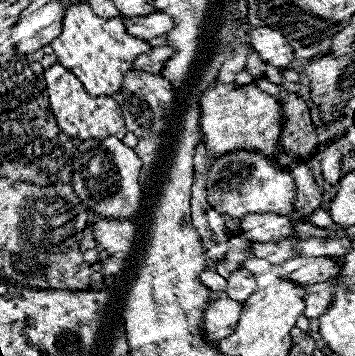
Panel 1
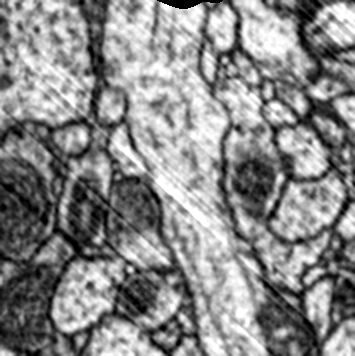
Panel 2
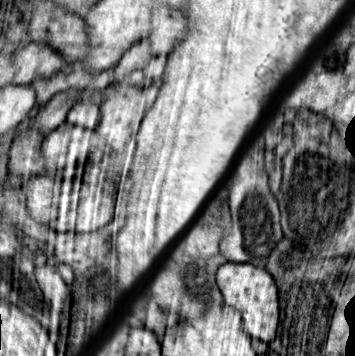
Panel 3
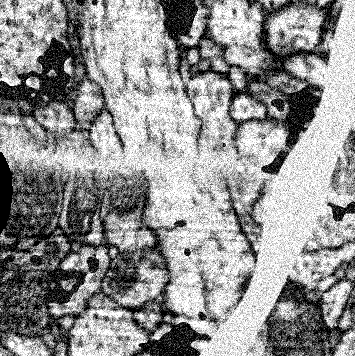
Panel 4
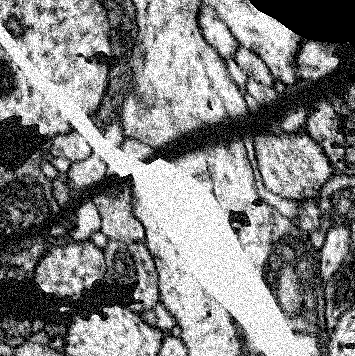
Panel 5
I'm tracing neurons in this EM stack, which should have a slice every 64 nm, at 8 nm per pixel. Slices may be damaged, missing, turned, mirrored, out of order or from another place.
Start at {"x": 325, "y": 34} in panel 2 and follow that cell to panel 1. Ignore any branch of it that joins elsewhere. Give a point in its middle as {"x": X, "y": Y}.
{"x": 308, "y": 270}

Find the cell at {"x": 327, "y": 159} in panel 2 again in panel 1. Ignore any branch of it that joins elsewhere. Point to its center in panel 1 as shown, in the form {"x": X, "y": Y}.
{"x": 238, "y": 182}

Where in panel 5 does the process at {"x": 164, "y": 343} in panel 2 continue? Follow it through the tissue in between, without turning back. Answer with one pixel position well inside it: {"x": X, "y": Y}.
{"x": 161, "y": 318}

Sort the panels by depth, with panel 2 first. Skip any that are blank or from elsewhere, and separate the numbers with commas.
2, 4, 3, 5, 1

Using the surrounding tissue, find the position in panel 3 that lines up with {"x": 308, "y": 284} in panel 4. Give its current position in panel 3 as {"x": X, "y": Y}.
{"x": 83, "y": 276}

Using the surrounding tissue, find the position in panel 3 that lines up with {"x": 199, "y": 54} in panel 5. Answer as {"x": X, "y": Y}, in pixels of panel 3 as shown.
{"x": 195, "y": 56}

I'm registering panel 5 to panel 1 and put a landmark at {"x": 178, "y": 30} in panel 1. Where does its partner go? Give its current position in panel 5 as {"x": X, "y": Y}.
{"x": 187, "y": 336}

